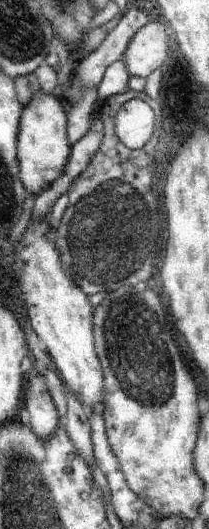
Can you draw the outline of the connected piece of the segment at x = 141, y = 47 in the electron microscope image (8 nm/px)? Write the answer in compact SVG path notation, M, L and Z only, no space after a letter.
M160 22L148 23L131 38L123 54L129 76L146 80L153 72L164 71L168 67L171 60L167 26L168 24Z

